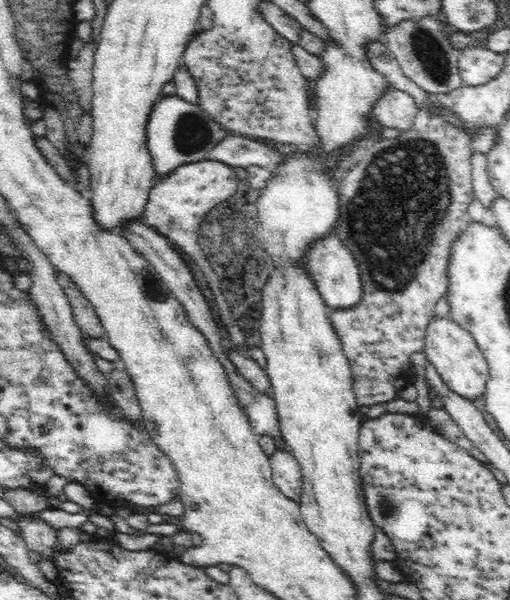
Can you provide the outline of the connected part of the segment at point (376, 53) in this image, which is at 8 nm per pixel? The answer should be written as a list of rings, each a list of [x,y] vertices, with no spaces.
[[[383,40],[369,42],[367,44],[367,56],[374,70],[378,71],[387,81],[392,89],[407,92],[415,98],[416,106],[426,106],[425,92],[402,71],[399,60],[397,60],[390,49],[386,47]]]

